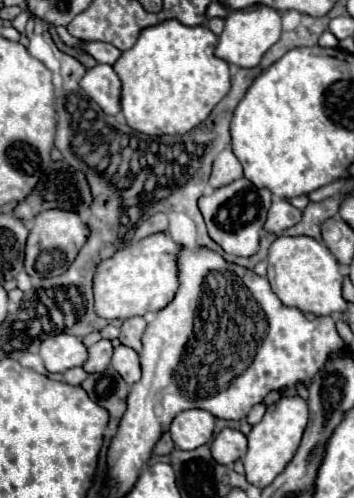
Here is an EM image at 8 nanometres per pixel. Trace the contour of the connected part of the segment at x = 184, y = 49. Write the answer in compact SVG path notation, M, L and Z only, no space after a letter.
M176 19L142 29L142 35L138 37L136 45L124 51L114 63L114 71L122 81L120 107L126 123L134 127L134 131L142 131L146 135L182 135L204 123L210 111L230 91L228 63L214 55L216 43L218 37L206 25L186 27Z

